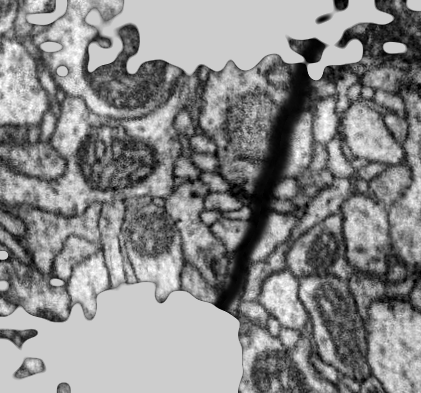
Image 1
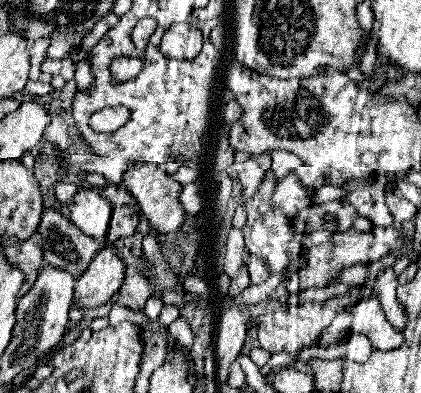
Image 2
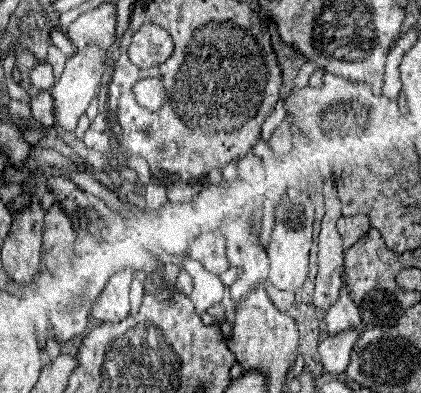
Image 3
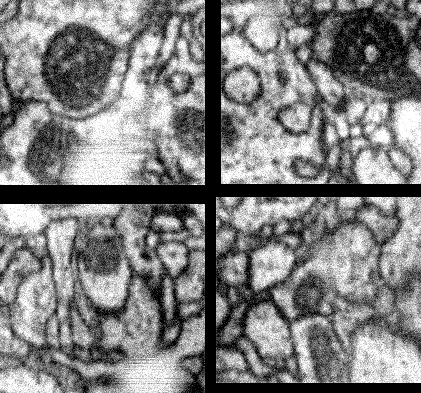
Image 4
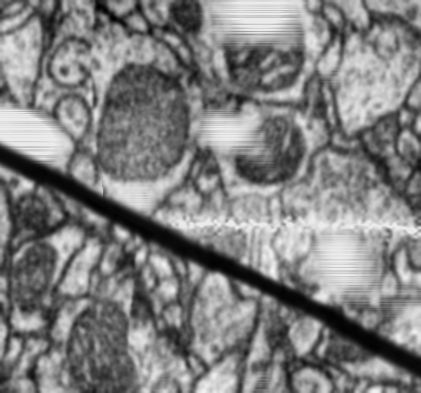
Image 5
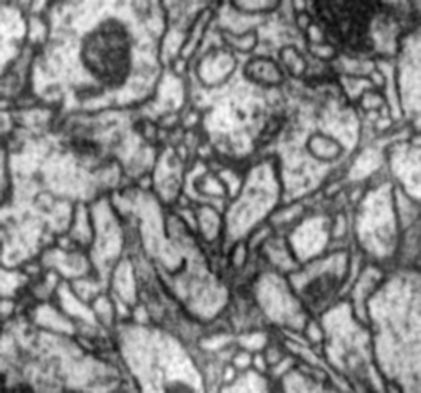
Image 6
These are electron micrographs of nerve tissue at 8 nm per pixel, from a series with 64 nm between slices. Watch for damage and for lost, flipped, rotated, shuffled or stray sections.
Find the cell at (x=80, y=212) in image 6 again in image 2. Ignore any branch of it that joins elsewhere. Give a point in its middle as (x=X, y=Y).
(x=288, y=197)

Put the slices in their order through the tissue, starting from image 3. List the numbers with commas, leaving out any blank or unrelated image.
3, 5, 1, 4, 2, 6

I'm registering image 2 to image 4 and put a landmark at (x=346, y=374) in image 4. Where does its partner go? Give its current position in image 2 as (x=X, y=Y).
(x=14, y=321)

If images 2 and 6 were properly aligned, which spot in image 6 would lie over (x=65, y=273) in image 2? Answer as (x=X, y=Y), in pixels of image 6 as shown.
(x=329, y=303)

